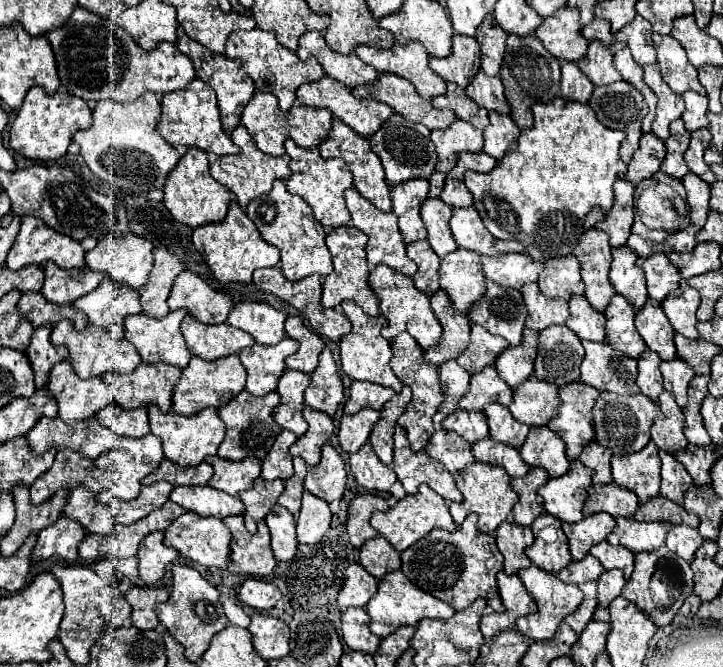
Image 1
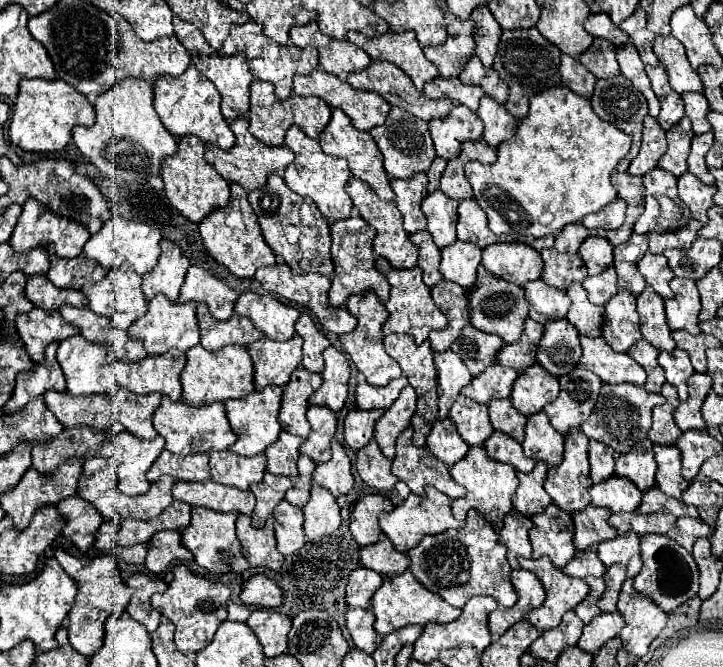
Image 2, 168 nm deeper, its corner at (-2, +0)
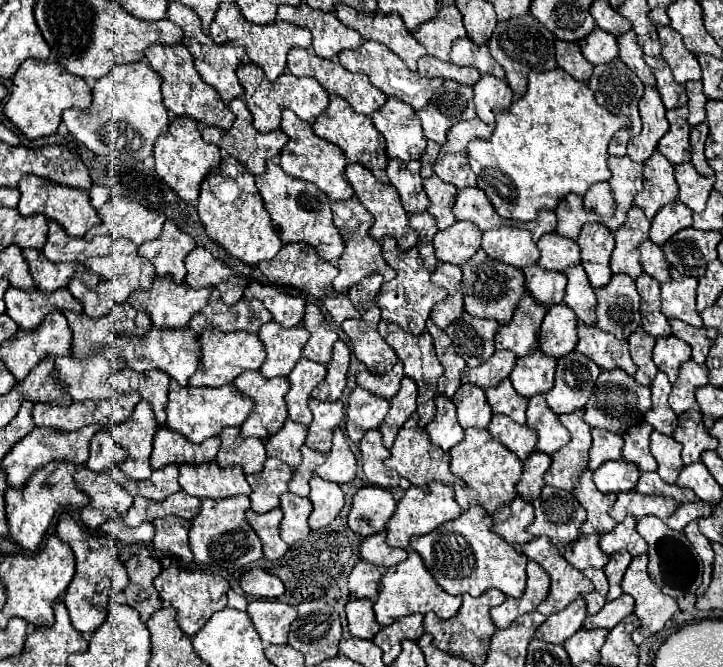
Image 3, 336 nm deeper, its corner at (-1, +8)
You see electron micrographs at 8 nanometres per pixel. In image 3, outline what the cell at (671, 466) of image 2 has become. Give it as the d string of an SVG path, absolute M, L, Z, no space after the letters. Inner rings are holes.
M654 431L650 437L650 451L658 463L658 475L666 483L674 483L684 467L680 459L680 451L682 451L680 443L676 443L670 435L662 435L660 431Z

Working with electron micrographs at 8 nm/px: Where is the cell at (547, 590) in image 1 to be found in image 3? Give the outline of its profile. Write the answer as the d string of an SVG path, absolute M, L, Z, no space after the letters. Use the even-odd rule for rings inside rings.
M534 537L530 543L516 545L518 551L524 551L524 555L532 561L536 561L552 579L552 587L548 597L538 605L538 611L542 615L552 615L568 607L574 599L580 595L592 591L592 581L584 577L580 571L576 571L560 553L560 549L554 543L548 543L546 537Z

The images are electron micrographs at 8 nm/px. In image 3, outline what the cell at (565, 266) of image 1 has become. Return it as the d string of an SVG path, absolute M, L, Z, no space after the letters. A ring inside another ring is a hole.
M546 233L538 239L540 259L538 263L544 269L564 271L570 265L580 263L580 247L576 241L562 237L558 233Z

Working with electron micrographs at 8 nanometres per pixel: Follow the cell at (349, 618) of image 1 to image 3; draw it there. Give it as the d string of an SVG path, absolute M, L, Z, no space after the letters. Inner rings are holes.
M350 599L346 605L346 615L348 629L358 639L372 639L380 631L378 621L374 619L372 601L368 599Z

